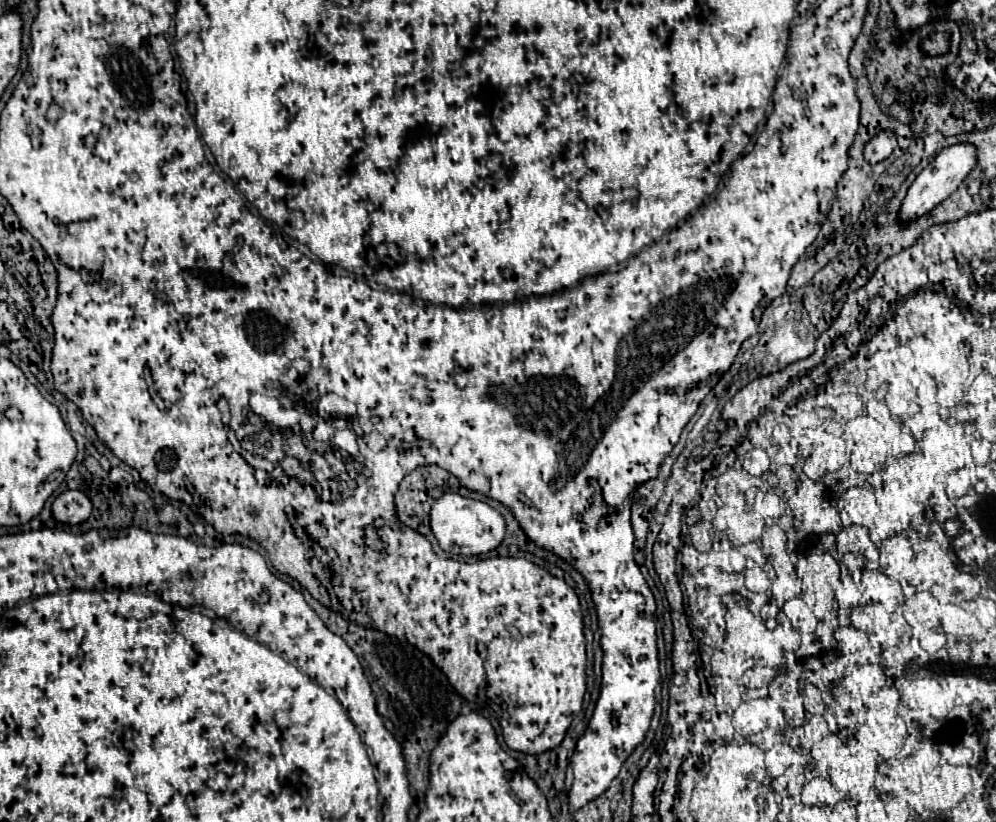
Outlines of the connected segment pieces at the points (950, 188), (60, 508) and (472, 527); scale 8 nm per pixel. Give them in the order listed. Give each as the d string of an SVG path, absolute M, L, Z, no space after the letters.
M954 144L944 148L914 180L914 184L908 188L906 198L902 200L902 206L898 210L898 220L902 222L902 226L906 226L906 222L914 222L914 218L920 218L922 214L928 214L934 206L938 206L940 202L944 202L952 192L956 192L956 188L964 182L964 178L968 176L968 172L976 166L976 148L972 144Z
M66 490L56 496L52 504L52 516L62 524L82 524L88 520L92 504L88 496L80 490Z
M444 494L432 504L430 510L430 528L444 552L460 554L460 556L480 556L490 550L494 550L502 540L506 532L504 518L498 510L488 506L480 500L462 498L460 494Z

